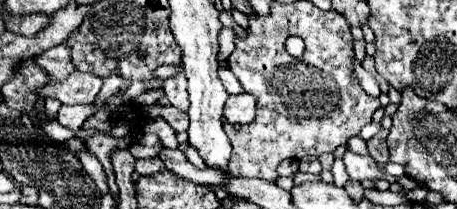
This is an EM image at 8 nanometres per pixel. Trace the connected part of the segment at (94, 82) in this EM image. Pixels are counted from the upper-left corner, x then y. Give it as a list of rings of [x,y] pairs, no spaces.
[[[73,71],[61,83],[55,81],[47,83],[43,89],[39,89],[39,95],[59,99],[63,105],[79,105],[79,103],[93,103],[99,89],[101,89],[101,77]]]

